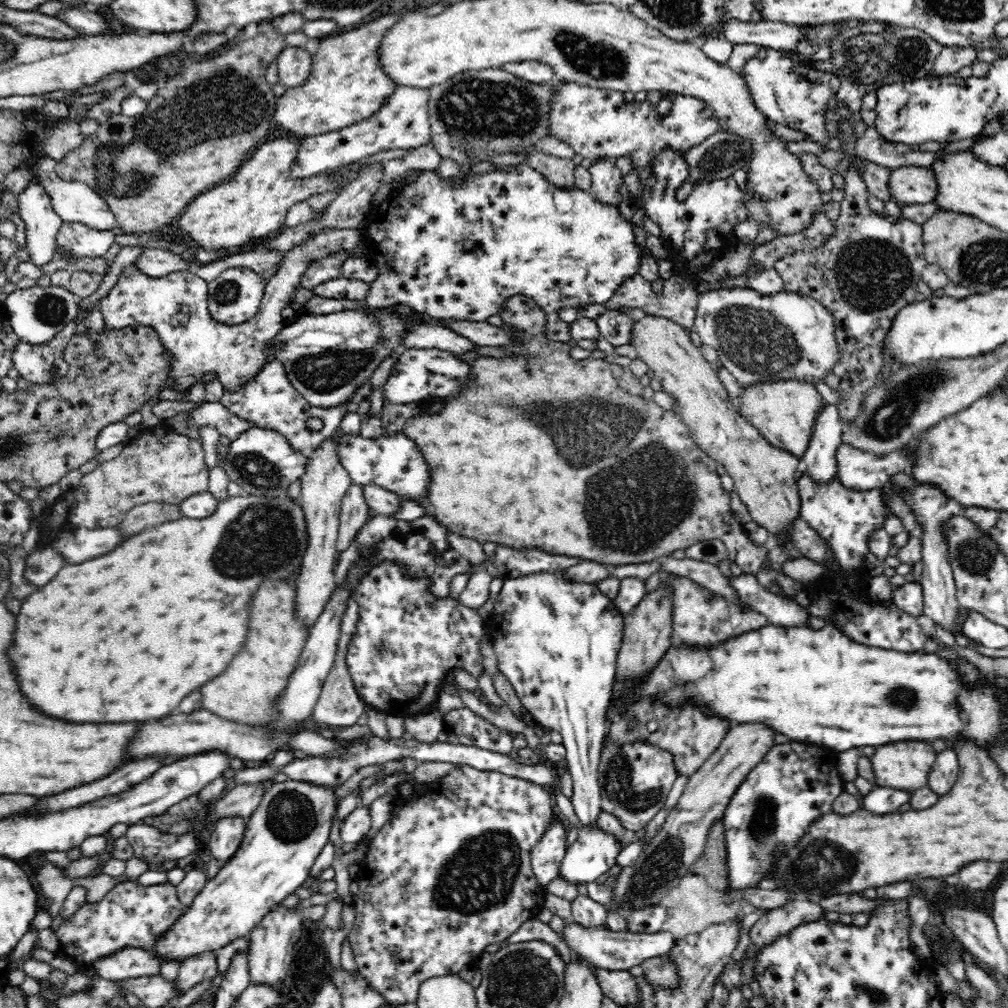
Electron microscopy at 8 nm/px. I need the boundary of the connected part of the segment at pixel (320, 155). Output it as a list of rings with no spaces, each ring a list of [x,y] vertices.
[[[400,86],[395,88],[380,110],[372,116],[344,127],[342,130],[328,131],[301,140],[296,160],[291,166],[291,176],[306,178],[338,168],[348,162],[358,162],[376,152],[393,148],[414,149],[430,142],[430,123],[428,123],[428,100],[430,93],[425,88]]]

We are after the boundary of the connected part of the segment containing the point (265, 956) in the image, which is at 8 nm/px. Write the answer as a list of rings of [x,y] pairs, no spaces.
[[[325,904],[312,905],[309,908],[296,912],[294,909],[275,906],[268,911],[263,919],[248,934],[250,945],[247,950],[248,975],[250,975],[250,984],[266,985],[279,990],[283,980],[288,974],[290,962],[292,962],[292,953],[294,946],[301,936],[301,921],[313,920],[315,923],[322,920],[326,912]]]

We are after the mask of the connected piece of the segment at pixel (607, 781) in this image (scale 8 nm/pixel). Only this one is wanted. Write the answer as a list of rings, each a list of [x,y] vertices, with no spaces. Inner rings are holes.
[[[605,742],[599,768],[599,784],[602,811],[612,814],[626,830],[638,834],[665,806],[667,796],[677,780],[677,769],[672,754],[651,744],[628,744],[617,746]]]

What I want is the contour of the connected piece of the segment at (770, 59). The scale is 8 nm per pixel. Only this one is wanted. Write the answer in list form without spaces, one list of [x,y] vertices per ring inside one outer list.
[[[763,47],[752,56],[740,74],[746,79],[753,103],[769,120],[806,132],[815,141],[826,141],[826,107],[828,98],[842,83],[835,74],[819,72],[806,62],[794,61],[784,51]]]

